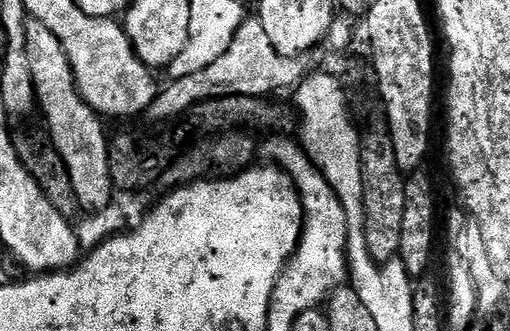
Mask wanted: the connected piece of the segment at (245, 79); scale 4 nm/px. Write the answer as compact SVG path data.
M258 18L245 19L244 24L234 34L230 46L226 46L226 54L222 54L222 58L210 62L210 66L206 66L194 74L186 74L186 78L172 80L169 83L169 88L161 87L156 93L154 102L148 108L147 115L149 117L153 116L156 119L153 121L156 122L172 122L191 112L195 104L201 104L207 100L217 100L218 98L226 98L227 96L258 96L268 98L271 97L271 92L280 92L283 88L288 88L288 90L295 89L296 85L317 67L316 55L315 51L305 52L299 56L282 55L278 50L274 50L274 46L266 38L266 30Z

